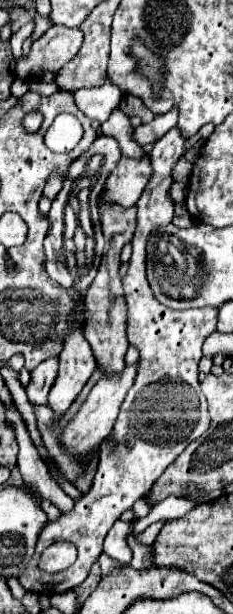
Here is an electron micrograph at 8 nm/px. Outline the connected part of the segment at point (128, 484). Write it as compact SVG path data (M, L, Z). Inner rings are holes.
M173 127L163 139L159 139L149 155L153 165L153 179L149 187L141 193L137 201L137 231L133 237L133 255L129 261L129 273L123 279L125 299L129 307L127 315L127 337L129 343L139 349L141 361L133 387L129 389L121 413L115 421L115 427L107 439L99 445L99 465L89 493L85 493L73 507L71 513L61 515L59 521L49 521L39 535L37 551L25 571L19 577L19 583L27 591L35 593L63 593L85 581L93 561L103 551L103 539L113 523L139 501L153 483L163 475L163 471L185 451L185 447L199 439L209 429L209 409L205 395L201 391L201 383L197 379L199 369L197 363L201 359L203 341L215 331L217 325L217 309L185 309L175 311L161 305L147 281L145 261L147 261L147 239L153 229L167 227L173 221L175 201L171 197L173 185L173 167L187 153L187 139L181 135L179 127ZM53 541L69 541L77 547L77 561L61 571L61 573L45 573L37 567L41 553Z

